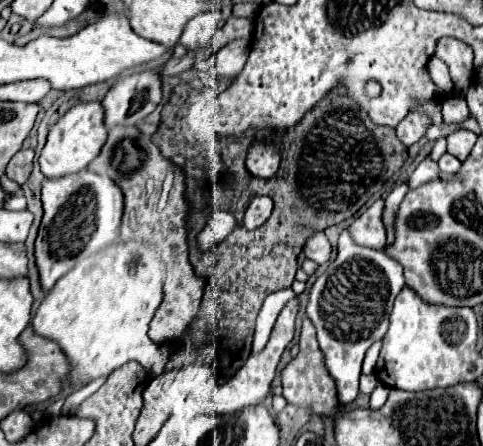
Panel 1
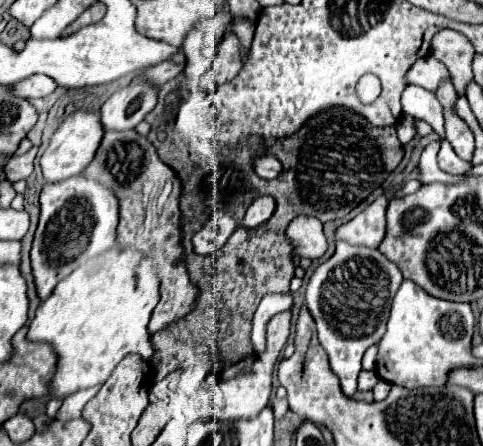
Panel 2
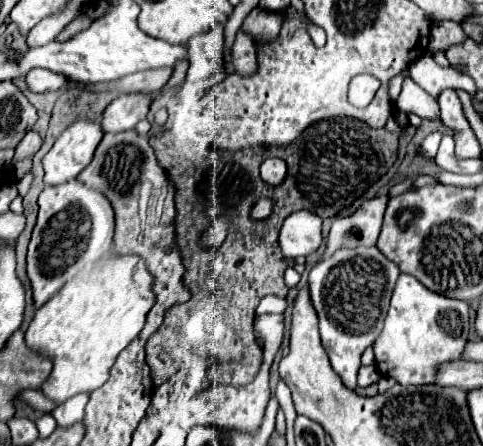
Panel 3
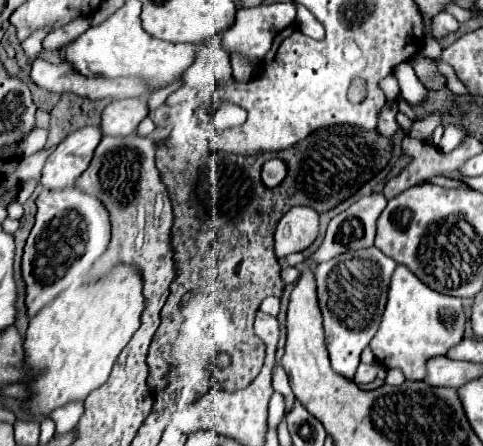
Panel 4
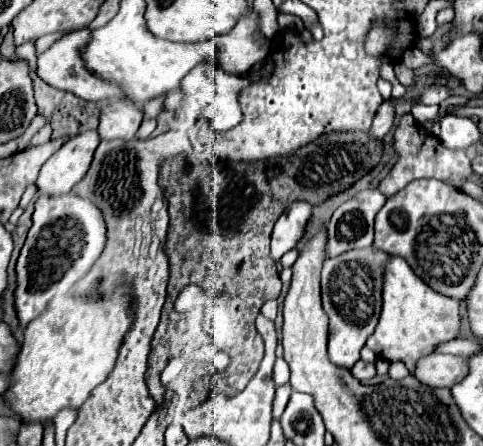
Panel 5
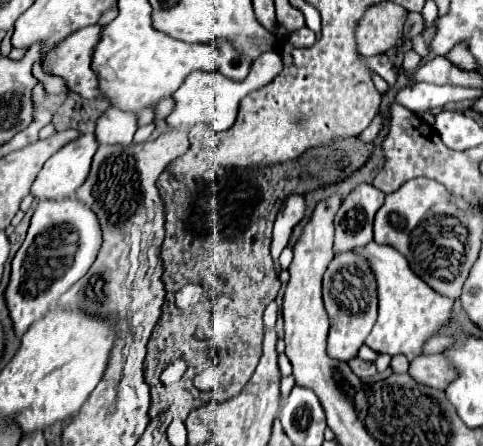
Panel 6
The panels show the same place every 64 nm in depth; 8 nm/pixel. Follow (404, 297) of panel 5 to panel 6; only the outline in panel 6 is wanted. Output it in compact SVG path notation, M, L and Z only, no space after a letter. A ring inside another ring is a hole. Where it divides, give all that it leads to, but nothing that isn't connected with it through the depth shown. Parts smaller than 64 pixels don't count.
M370 242L368 246L358 248L356 252L360 252L370 262L378 282L378 320L370 336L366 338L366 346L378 354L404 354L408 360L414 360L422 354L422 346L440 328L450 324L454 300L434 292L424 280L420 280L410 270L404 256L400 256L400 252L392 248L384 248L376 242Z

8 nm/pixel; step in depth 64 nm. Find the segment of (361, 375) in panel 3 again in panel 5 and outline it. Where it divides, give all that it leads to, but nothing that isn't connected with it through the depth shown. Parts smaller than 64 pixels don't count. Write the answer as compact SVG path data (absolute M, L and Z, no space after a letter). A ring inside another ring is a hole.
M358 360L358 362L354 364L354 368L352 368L352 376L358 378L360 382L362 382L362 380L370 380L370 378L376 376L376 368L374 368L374 364L364 364L362 360Z

